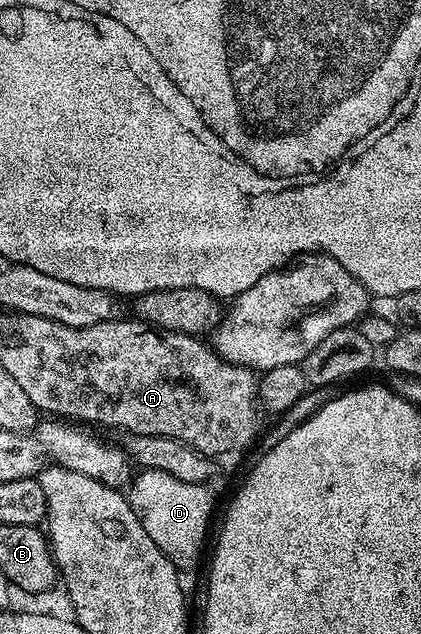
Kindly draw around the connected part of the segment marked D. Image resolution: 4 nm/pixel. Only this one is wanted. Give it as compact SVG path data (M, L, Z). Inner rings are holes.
M156 469L136 472L129 486L129 500L137 519L183 579L194 575L203 557L203 544L207 541L207 528L211 525L211 493L207 488L206 484L173 479L173 475Z

